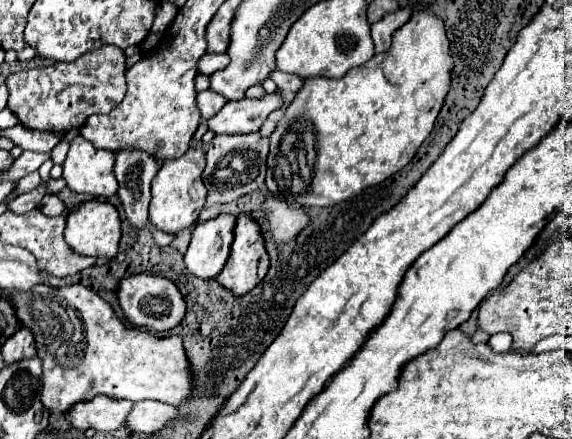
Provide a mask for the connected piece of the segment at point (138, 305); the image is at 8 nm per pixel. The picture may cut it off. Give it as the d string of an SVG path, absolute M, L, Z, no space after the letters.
M139 273L139 275L121 279L117 289L117 301L129 323L157 333L165 333L173 329L183 321L183 315L185 315L185 301L177 285L165 277L151 275L151 273Z

